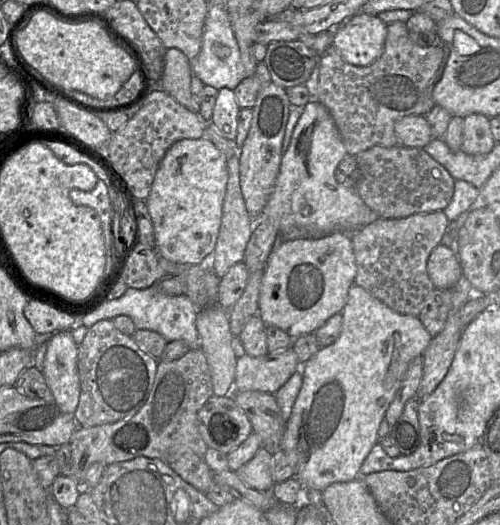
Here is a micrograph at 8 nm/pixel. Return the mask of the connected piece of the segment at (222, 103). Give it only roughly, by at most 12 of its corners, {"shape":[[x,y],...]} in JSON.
{"shape":[[220,89],[212,122],[236,139],[240,110],[235,92]]}

